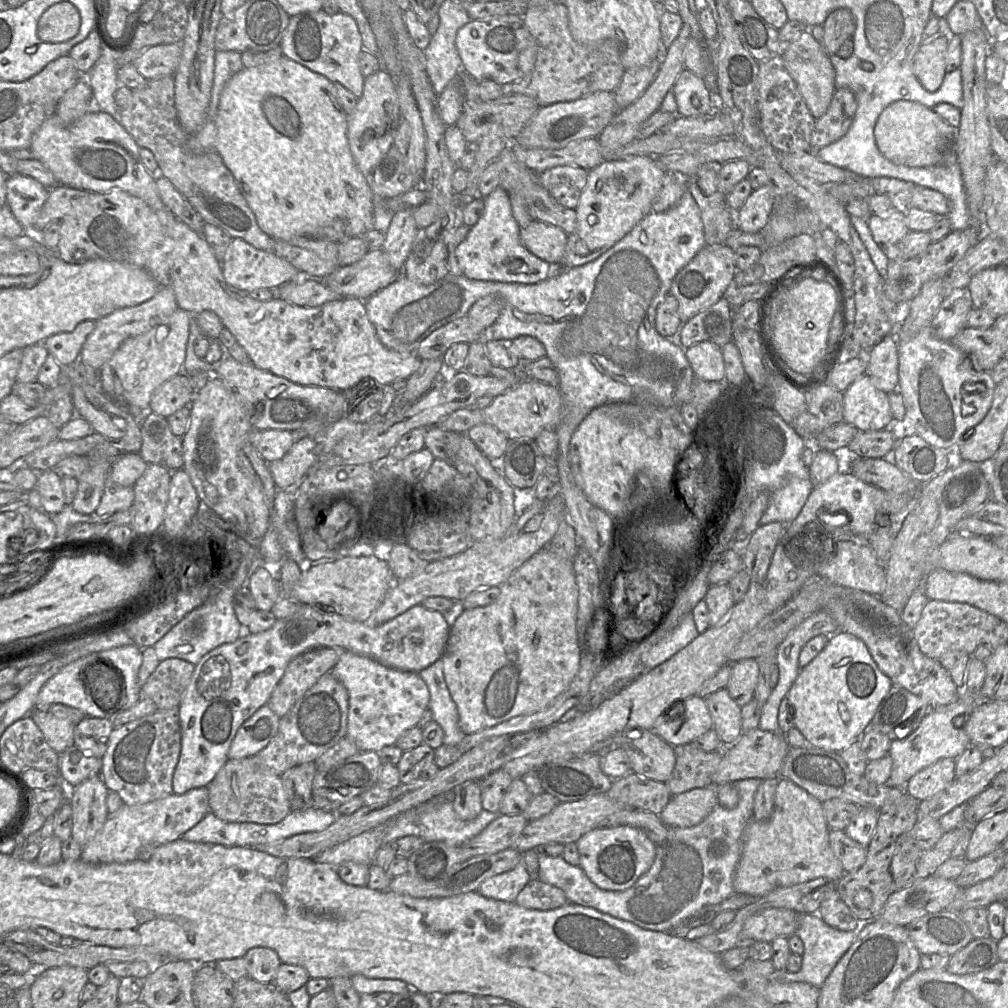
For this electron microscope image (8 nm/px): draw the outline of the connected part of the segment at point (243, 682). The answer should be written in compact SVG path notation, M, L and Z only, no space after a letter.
M301 603L291 617L277 619L270 629L250 633L235 642L222 644L213 649L195 666L190 683L180 701L181 753L172 779L173 793L181 795L191 789L208 786L229 760L229 749L240 726L259 708L267 705L288 664L298 655L314 648L334 647L340 651L347 650L372 658L389 668L419 673L442 658L450 628L441 612L427 609L421 604L382 624L371 624Z

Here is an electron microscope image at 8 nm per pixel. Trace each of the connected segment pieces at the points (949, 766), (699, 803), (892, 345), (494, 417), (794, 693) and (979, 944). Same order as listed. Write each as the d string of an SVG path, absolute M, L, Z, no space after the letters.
M942 758L913 775L905 790L918 801L947 788L956 778L956 759Z
M716 786L695 788L672 796L659 817L666 827L693 827L700 824L717 804Z
M893 333L864 352L866 372L873 384L885 393L898 389L898 343Z
M524 379L511 390L496 396L492 403L481 410L463 408L440 420L437 426L446 431L467 433L479 424L490 424L504 433L509 440L527 437L535 439L544 429L554 429L560 422L562 399L558 387L548 383Z
M836 632L804 668L786 698L794 709L794 725L815 748L840 753L857 741L892 688L892 682L874 662L865 643L852 634Z
M983 937L973 939L950 956L946 970L955 975L974 974L992 967L998 961L997 941Z

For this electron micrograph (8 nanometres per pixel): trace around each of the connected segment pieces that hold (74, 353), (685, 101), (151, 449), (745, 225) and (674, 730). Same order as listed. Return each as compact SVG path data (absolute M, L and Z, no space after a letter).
M86 320L79 323L73 331L52 335L43 343L62 367L70 365L80 358L82 347L94 328L95 321Z
M683 69L672 87L678 114L684 117L710 115L718 109L715 95L710 93L703 78Z
M147 411L140 429L142 445L139 454L147 464L161 465L171 472L183 468L182 438L172 433L165 417Z
M772 183L753 190L735 213L735 227L746 233L760 232L772 213L777 190Z
M695 695L669 708L665 715L656 720L652 731L676 747L692 743L712 728L712 718L705 698Z

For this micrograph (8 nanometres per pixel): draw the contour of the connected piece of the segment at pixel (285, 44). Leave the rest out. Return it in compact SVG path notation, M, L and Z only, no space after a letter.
M324 10L292 16L280 48L287 58L325 76L333 83L343 85L357 99L362 96L365 77L360 70L359 54L363 45L356 21L351 16L341 11L335 15L328 15Z

